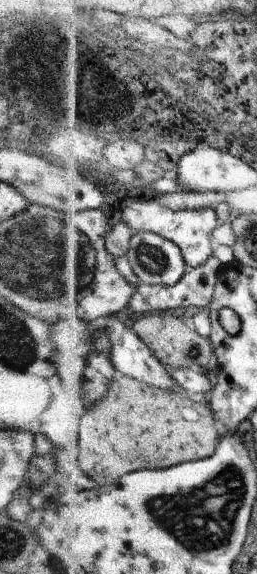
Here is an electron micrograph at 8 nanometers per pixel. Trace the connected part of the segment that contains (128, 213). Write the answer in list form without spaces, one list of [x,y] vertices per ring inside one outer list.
[[[152,197],[142,198],[126,208],[120,216],[131,228],[138,232],[155,232],[167,240],[175,242],[183,250],[186,262],[190,268],[203,267],[213,255],[211,246],[212,232],[220,226],[220,218],[215,208],[199,210],[174,210],[159,204]]]

